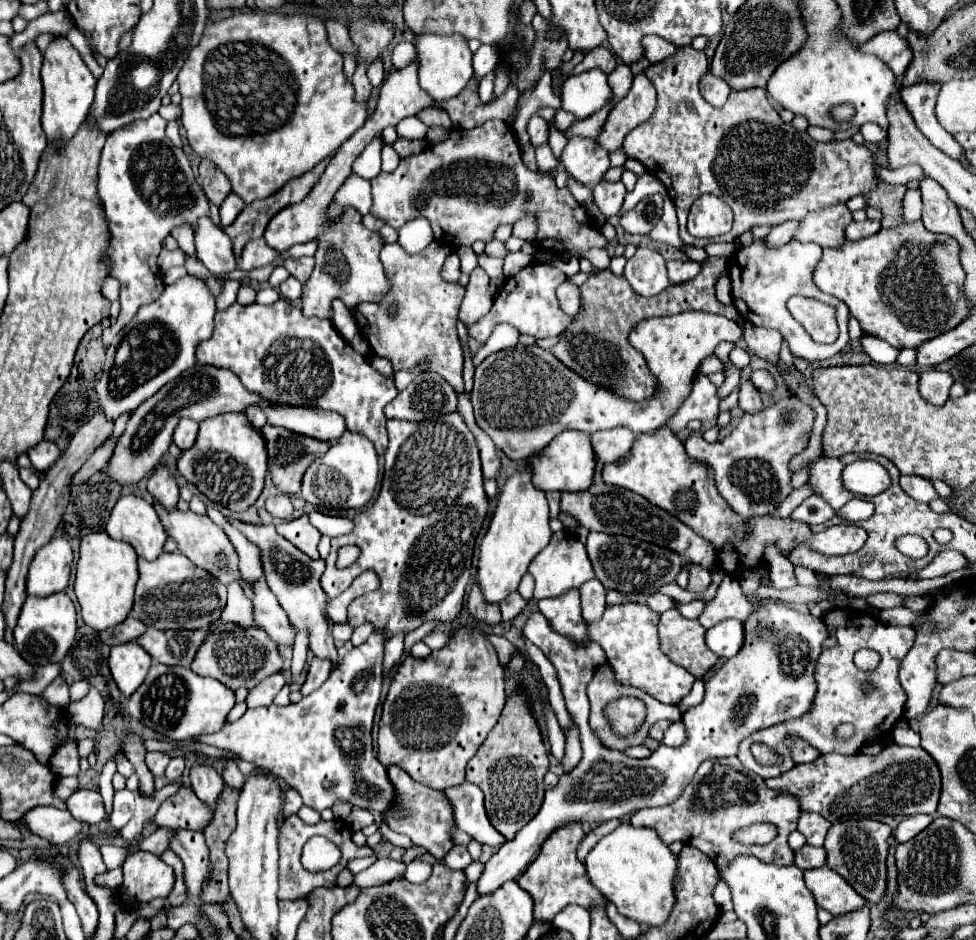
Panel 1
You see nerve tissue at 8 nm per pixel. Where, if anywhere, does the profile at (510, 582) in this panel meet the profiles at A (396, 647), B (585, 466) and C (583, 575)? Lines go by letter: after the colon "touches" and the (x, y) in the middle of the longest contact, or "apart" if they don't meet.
A: apart
B: touches (531, 478)
C: touches (539, 552)

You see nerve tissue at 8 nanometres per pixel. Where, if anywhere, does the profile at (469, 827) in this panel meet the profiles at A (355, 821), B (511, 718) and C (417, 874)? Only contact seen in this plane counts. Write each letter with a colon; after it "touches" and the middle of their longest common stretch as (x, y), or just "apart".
A: apart
B: touches (486, 809)
C: apart

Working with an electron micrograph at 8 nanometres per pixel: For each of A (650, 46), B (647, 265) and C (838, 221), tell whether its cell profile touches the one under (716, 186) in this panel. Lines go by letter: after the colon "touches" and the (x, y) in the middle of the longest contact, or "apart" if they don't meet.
A: touches (664, 57)
B: apart
C: touches (821, 208)

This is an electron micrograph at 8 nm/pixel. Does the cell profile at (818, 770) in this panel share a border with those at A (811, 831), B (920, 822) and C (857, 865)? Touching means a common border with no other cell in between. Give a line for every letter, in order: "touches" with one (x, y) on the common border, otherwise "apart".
A: touches (818, 814)
B: touches (920, 813)
C: touches (857, 816)

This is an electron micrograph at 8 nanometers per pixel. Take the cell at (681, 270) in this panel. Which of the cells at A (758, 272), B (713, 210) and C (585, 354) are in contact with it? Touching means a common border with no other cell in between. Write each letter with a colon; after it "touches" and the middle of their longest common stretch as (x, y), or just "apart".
A: apart
B: apart
C: touches (690, 279)

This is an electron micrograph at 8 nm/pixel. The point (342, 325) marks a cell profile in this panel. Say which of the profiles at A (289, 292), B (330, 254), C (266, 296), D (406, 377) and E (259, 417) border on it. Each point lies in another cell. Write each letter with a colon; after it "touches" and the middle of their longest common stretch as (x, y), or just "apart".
A: apart
B: touches (342, 302)
C: apart
D: apart
E: apart

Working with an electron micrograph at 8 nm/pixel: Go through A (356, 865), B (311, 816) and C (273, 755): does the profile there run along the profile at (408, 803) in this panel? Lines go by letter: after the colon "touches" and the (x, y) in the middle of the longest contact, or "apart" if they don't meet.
A: apart
B: apart
C: touches (391, 789)

